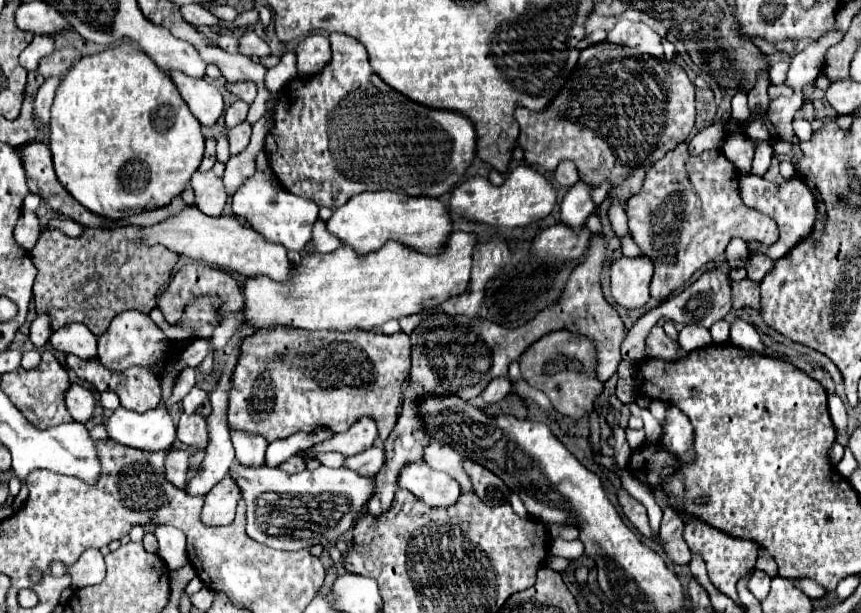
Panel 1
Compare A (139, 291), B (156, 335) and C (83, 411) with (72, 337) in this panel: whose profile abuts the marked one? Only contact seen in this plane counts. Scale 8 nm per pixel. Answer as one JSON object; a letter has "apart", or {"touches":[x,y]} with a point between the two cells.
{"A":{"touches":[78,322]},"B":{"touches":[97,347]},"C":"apart"}

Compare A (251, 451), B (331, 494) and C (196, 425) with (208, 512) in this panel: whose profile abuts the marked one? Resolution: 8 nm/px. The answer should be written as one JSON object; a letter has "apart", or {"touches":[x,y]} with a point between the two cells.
{"A":"apart","B":{"touches":[237,485]},"C":"apart"}

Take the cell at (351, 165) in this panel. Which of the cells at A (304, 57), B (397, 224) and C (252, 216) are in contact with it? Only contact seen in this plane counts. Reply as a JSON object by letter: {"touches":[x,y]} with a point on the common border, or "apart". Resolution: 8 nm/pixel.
{"A":{"touches":[322,67]},"B":{"touches":[389,190]},"C":{"touches":[301,195]}}

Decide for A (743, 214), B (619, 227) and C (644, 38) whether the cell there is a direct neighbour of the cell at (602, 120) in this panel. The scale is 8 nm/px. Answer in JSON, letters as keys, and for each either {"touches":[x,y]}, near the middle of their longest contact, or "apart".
{"A":{"touches":[651,166]},"B":{"touches":[613,203]},"C":{"touches":[641,53]}}

